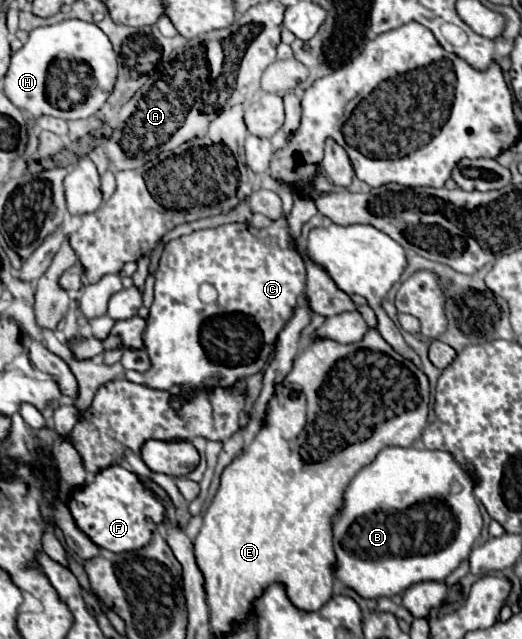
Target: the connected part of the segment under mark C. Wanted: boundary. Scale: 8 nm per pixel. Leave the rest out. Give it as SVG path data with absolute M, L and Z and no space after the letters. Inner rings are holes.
M284 216L274 220L270 228L254 232L254 236L248 224L224 224L212 230L196 230L188 236L170 240L162 252L154 276L154 302L150 306L144 330L144 350L152 364L146 372L126 372L126 380L158 390L180 386L182 394L170 398L170 406L174 410L180 408L182 398L190 396L198 388L222 386L230 390L236 382L262 372L274 354L274 344L280 330L292 318L298 298L306 286L304 260L296 250ZM202 282L210 282L216 286L218 300L214 304L200 302L198 288ZM234 314L242 314L252 320L230 320L230 316L234 318Z

